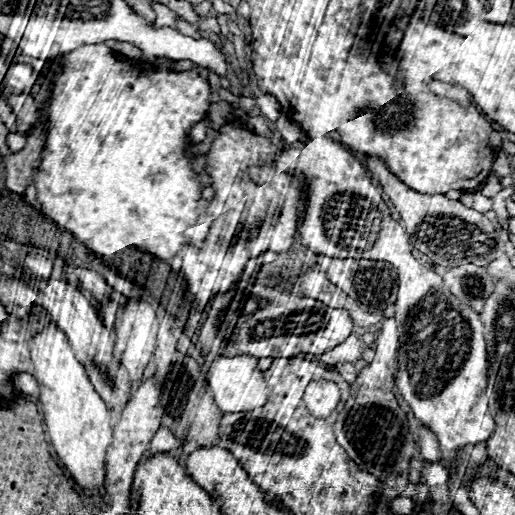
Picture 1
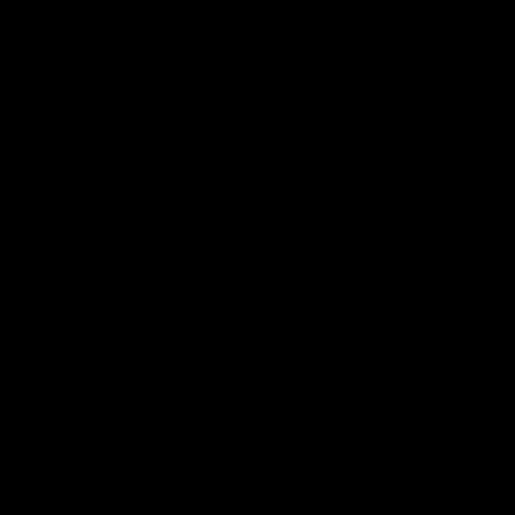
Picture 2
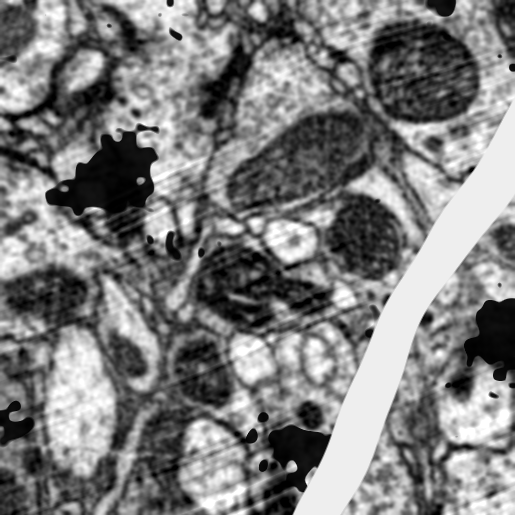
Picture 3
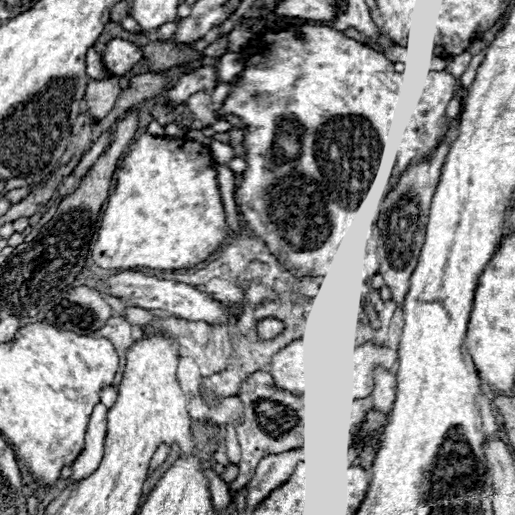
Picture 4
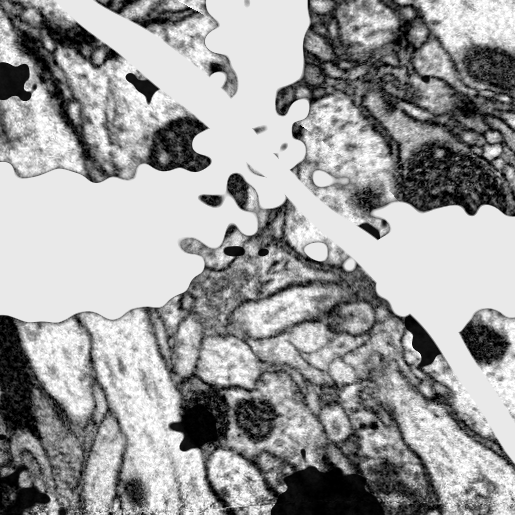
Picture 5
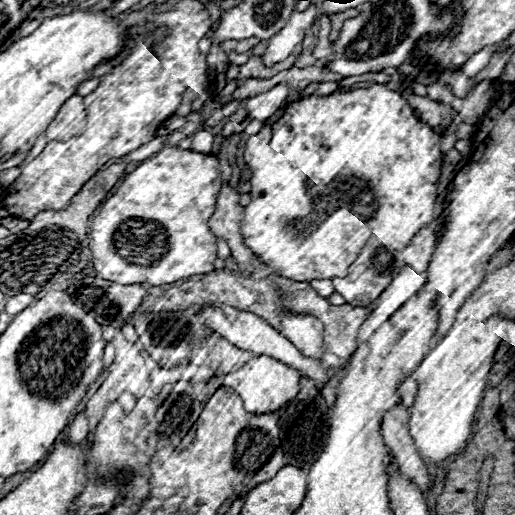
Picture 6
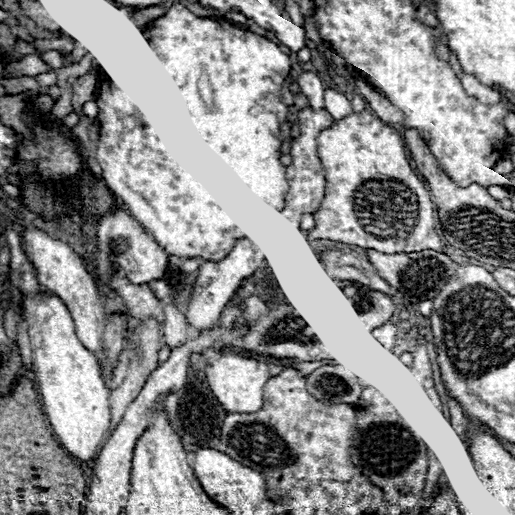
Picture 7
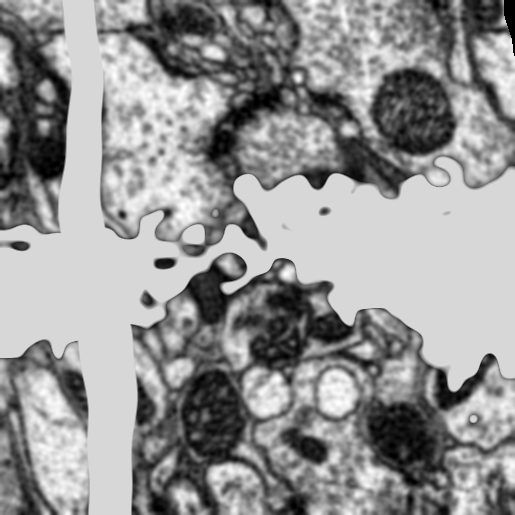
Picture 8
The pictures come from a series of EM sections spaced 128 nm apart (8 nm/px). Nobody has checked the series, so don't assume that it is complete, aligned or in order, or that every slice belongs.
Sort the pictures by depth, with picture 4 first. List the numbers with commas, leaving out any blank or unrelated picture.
4, 5, 6, 7, 1, 8, 3

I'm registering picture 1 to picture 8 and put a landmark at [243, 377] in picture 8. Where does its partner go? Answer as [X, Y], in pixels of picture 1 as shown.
[218, 374]

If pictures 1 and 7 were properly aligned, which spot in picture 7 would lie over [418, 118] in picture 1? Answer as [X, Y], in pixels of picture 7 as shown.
[444, 96]

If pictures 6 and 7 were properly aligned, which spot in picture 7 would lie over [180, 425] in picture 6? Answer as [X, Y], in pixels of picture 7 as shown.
[325, 404]

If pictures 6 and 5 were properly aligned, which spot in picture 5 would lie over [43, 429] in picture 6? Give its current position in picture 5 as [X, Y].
[462, 408]

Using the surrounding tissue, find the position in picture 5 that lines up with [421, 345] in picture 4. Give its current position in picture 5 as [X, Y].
[131, 336]

